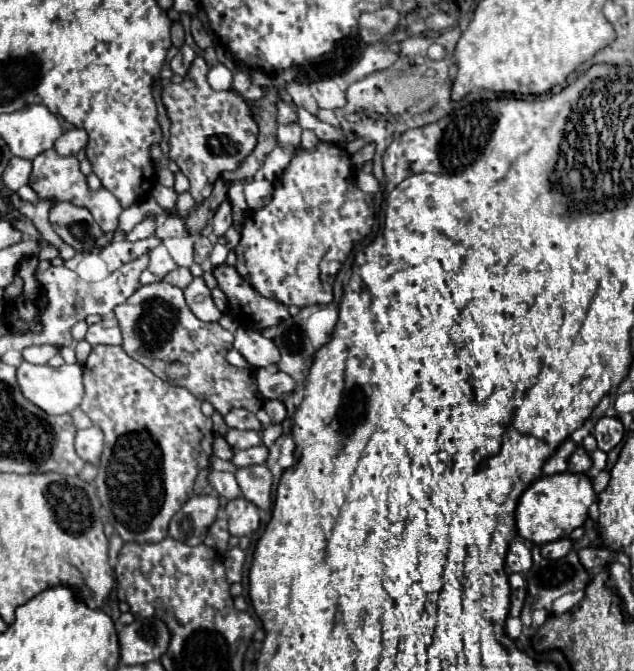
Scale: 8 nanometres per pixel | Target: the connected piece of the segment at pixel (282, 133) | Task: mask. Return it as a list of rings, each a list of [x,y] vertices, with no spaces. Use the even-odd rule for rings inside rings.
[[[293,122],[293,124],[279,124],[279,126],[277,126],[277,138],[279,138],[281,144],[299,146],[301,126],[299,126],[297,122]]]

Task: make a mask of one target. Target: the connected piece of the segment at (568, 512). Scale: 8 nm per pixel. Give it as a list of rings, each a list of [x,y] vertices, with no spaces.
[[[561,472],[561,474],[553,474],[553,476],[541,476],[519,498],[519,504],[515,510],[517,532],[525,540],[531,540],[533,544],[539,544],[539,546],[545,542],[551,542],[551,540],[558,540],[585,524],[589,506],[595,500],[597,500],[597,494],[595,494],[591,478],[587,474]]]

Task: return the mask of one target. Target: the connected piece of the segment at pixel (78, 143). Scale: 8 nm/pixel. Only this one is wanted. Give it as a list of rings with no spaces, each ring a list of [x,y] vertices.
[[[71,128],[57,138],[53,148],[59,156],[75,156],[85,146],[87,146],[87,132],[81,128]]]

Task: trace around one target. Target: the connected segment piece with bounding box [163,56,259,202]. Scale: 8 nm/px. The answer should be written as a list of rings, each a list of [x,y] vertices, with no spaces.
[[[197,56],[181,84],[167,84],[163,88],[163,104],[173,122],[169,156],[189,178],[189,192],[197,202],[203,202],[211,194],[213,182],[221,172],[237,168],[253,152],[259,134],[245,98],[237,90],[213,90],[207,82],[207,72],[205,58]]]

